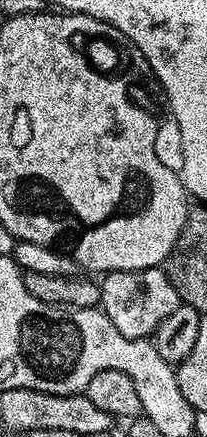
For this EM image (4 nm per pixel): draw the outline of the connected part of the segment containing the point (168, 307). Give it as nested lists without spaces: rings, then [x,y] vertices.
[[[147,267],[145,271],[110,271],[99,280],[99,310],[112,322],[114,329],[127,339],[146,339],[155,335],[158,325],[180,307],[180,294],[170,285],[167,270]]]

